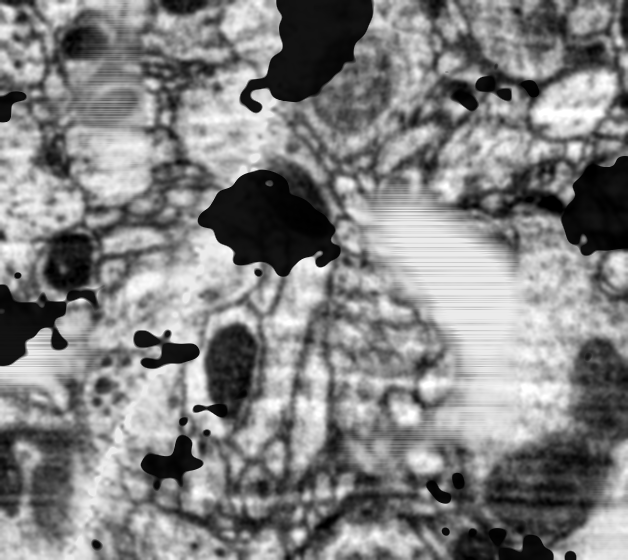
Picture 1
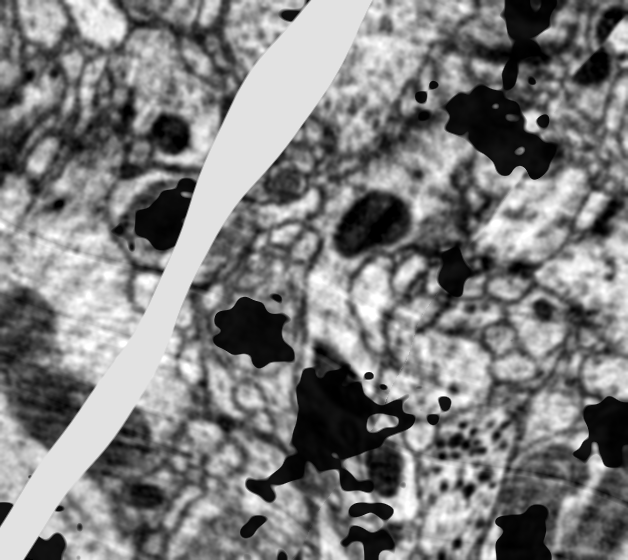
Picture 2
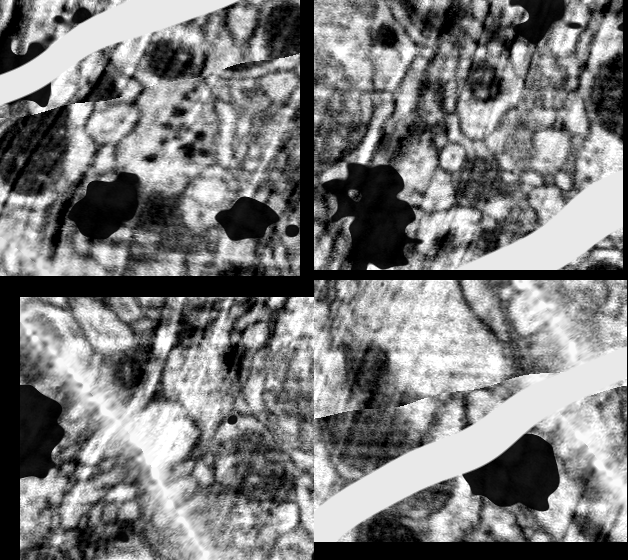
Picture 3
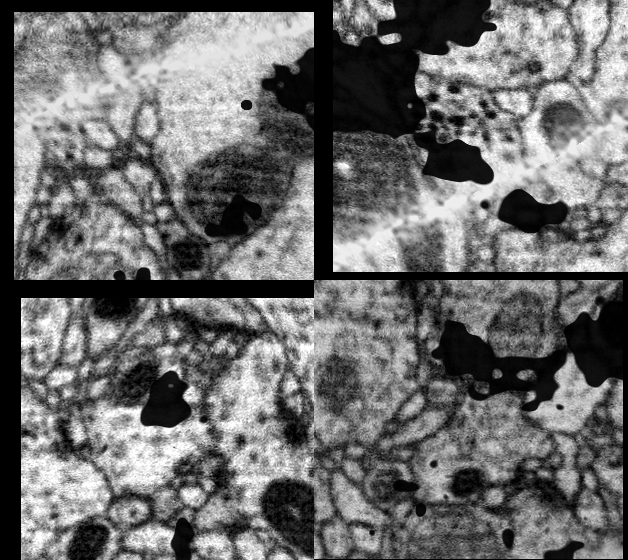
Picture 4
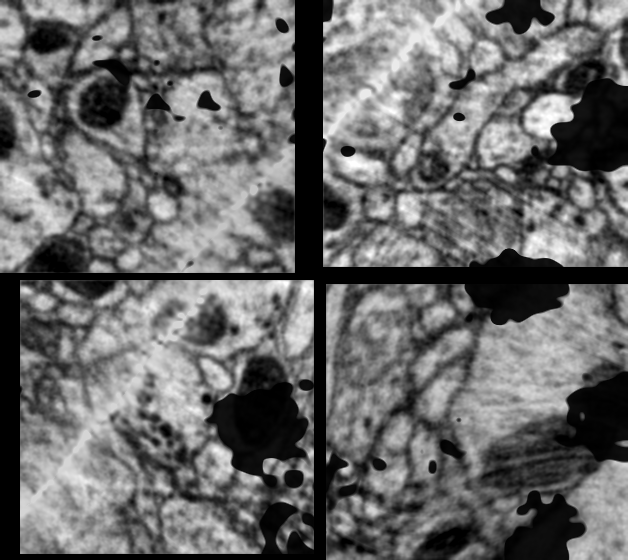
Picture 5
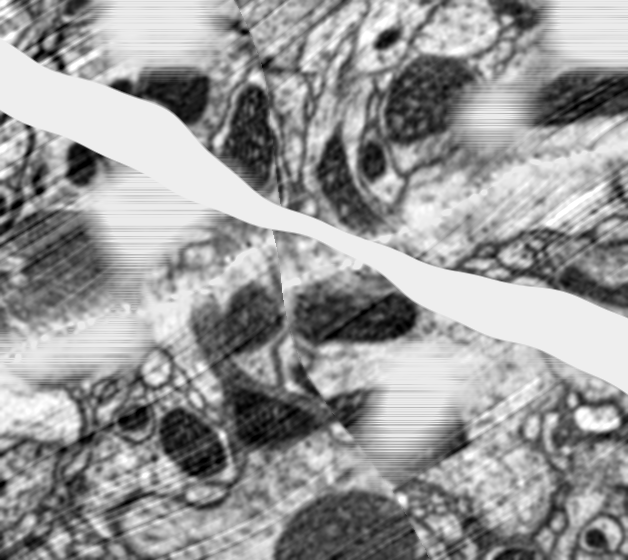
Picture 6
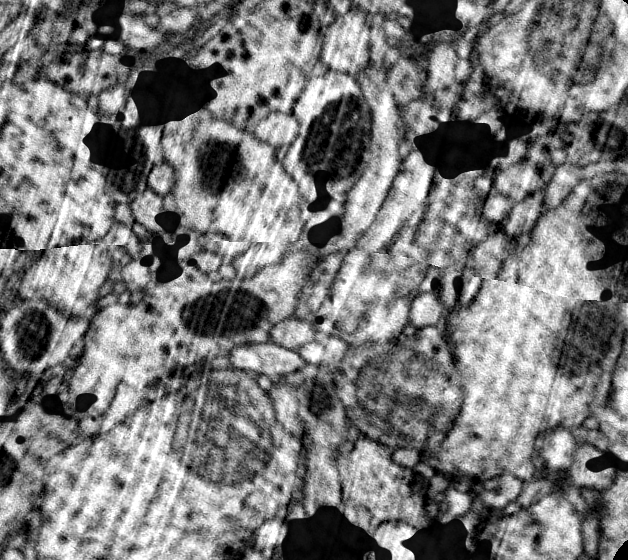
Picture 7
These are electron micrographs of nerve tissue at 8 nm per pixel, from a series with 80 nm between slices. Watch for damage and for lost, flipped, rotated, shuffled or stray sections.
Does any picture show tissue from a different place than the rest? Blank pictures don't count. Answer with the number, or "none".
6

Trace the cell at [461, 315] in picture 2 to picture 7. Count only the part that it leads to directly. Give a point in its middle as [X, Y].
[148, 208]

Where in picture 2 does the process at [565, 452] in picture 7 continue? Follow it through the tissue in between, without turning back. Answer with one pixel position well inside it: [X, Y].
[4, 210]

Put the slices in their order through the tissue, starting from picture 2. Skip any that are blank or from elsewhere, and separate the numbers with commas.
2, 4, 1, 7, 5, 3

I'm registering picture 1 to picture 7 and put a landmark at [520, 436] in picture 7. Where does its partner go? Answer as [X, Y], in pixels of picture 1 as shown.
[580, 271]

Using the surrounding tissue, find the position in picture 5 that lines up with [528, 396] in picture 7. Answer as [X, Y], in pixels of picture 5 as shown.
[587, 324]

